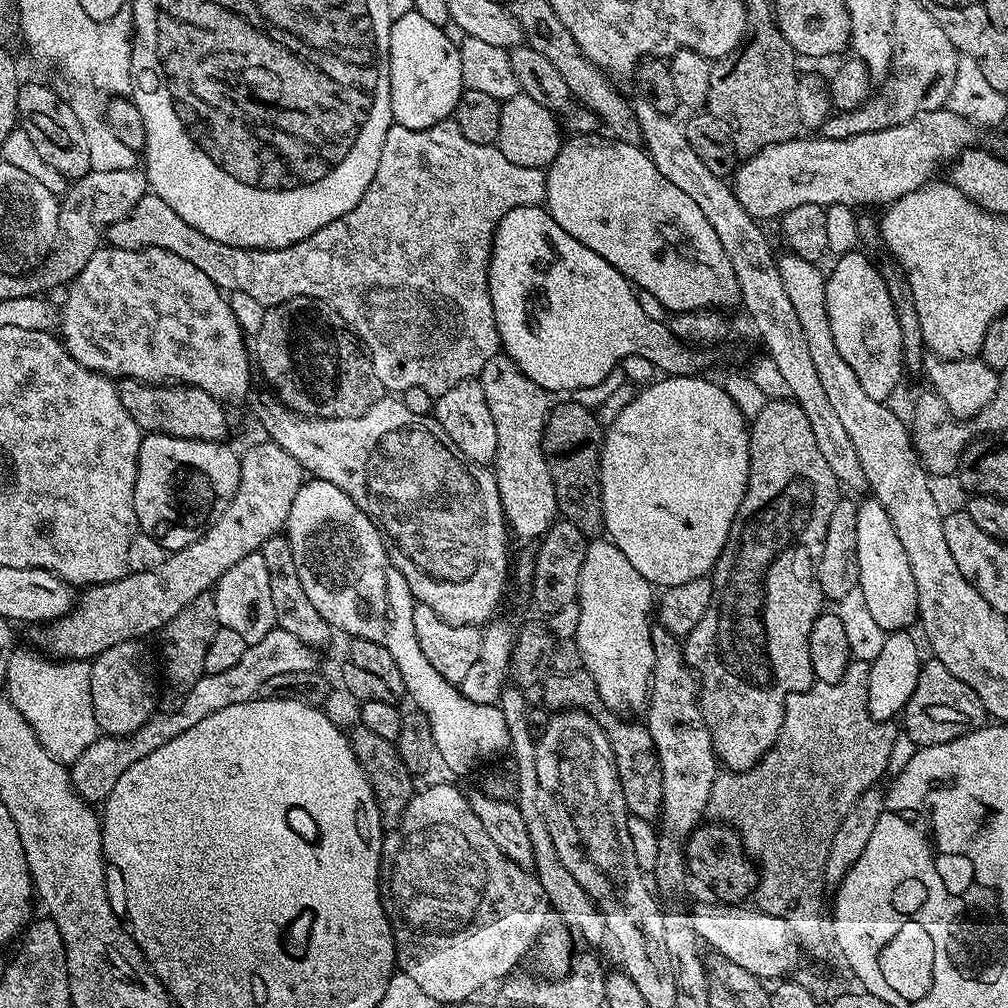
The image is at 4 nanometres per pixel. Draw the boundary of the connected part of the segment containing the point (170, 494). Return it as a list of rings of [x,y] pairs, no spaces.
[[[145,435],[138,450],[134,510],[139,531],[171,554],[198,542],[210,518],[218,518],[236,497],[240,456],[227,443]]]

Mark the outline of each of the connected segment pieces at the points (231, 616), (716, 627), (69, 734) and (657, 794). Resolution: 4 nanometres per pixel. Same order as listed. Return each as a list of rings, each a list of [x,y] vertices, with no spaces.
[[[260,551],[247,555],[238,565],[232,566],[216,584],[212,597],[217,623],[237,631],[248,646],[257,645],[277,627],[274,598],[270,598],[270,570],[266,570],[266,558],[262,558]]]
[[[792,398],[769,400],[766,406],[762,406],[762,414],[758,414],[750,422],[748,429],[748,485],[744,491],[742,502],[738,506],[738,514],[732,523],[726,546],[720,557],[716,559],[716,567],[710,573],[713,586],[710,606],[706,606],[706,614],[702,614],[702,622],[698,622],[698,626],[694,626],[694,630],[690,630],[690,634],[683,637],[682,640],[684,661],[695,672],[696,679],[699,681],[700,713],[710,730],[712,749],[716,751],[717,761],[725,769],[744,772],[747,768],[753,768],[772,749],[782,730],[786,698],[795,692],[804,692],[814,683],[810,666],[810,630],[826,604],[826,597],[820,590],[818,565],[820,556],[824,553],[830,518],[836,513],[836,504],[840,499],[842,499],[842,486],[834,478],[834,470],[830,470],[826,458],[822,458],[822,454],[818,450],[818,441],[814,439],[814,430],[810,430],[810,418],[806,418],[806,414],[802,414],[802,406],[798,406]]]
[[[13,651],[8,659],[6,695],[22,718],[26,718],[38,742],[46,746],[48,753],[61,764],[71,766],[102,732],[95,721],[91,701],[91,663],[86,660],[57,660],[36,652]]]
[[[581,670],[569,676],[549,675],[542,685],[542,691],[544,691],[543,703],[549,709],[586,712],[598,722],[598,726],[606,733],[608,741],[612,744],[614,762],[620,775],[620,785],[628,803],[629,813],[643,820],[655,821],[661,813],[662,806],[662,770],[647,727],[643,723],[631,724],[628,721],[631,719],[609,708],[598,694],[594,678],[590,678],[590,674],[586,671]]]

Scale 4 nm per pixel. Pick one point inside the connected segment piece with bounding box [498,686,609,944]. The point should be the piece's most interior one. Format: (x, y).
(579, 913)

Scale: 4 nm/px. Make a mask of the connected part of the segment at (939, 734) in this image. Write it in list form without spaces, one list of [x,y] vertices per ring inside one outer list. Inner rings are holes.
[[[930,659],[923,661],[918,674],[918,686],[914,686],[914,694],[910,694],[910,702],[906,702],[902,713],[902,732],[913,740],[916,748],[938,746],[942,742],[950,742],[954,738],[962,738],[967,732],[983,728],[986,713],[982,706],[982,698],[966,686],[959,678],[954,678],[942,662]]]

